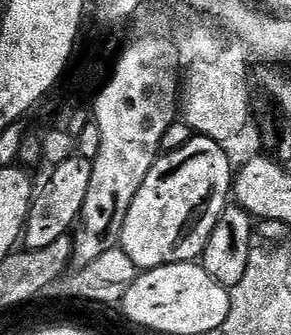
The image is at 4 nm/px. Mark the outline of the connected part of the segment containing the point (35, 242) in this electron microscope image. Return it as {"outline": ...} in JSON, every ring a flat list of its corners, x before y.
{"outline":[[74,155,62,165,54,167,49,173,49,181,45,189,38,191,33,197,33,205,29,208,29,216,25,219,23,244,28,251,38,252,43,246,51,246,51,242,59,242,59,238,70,235,81,219,83,202,87,202,87,189,91,186,91,170,93,162,79,155]]}

